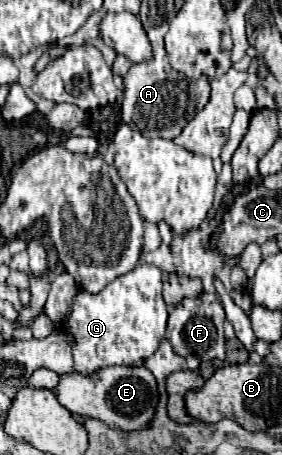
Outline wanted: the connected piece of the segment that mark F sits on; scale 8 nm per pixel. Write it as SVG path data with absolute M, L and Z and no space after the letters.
M201 294L197 298L181 300L167 322L167 340L171 342L175 354L189 356L193 354L199 360L225 360L225 336L223 336L225 310L215 294Z

